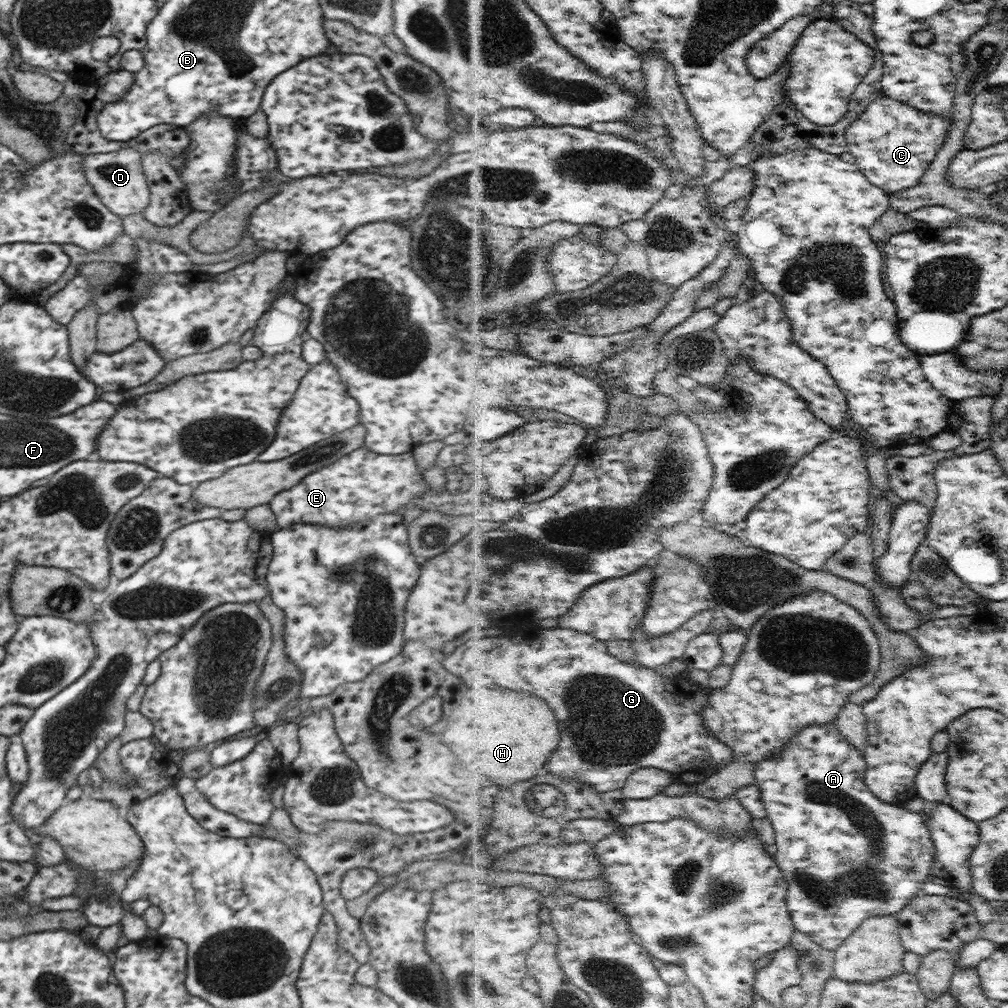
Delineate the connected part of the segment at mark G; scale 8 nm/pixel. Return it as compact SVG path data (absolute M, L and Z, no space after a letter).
M546 628L541 632L538 638L530 638L526 644L526 638L520 636L502 636L502 638L486 638L486 640L468 640L466 644L461 644L454 650L452 656L448 656L444 660L446 670L452 675L459 676L469 689L473 688L493 688L504 690L526 690L526 692L534 692L546 700L550 700L552 708L558 712L558 718L561 721L563 739L561 746L554 752L553 758L549 760L544 772L552 771L561 776L563 779L578 779L583 783L592 785L597 791L610 792L613 790L623 789L629 782L629 778L641 768L656 767L663 768L668 772L672 772L678 782L695 785L702 782L708 782L708 779L721 770L724 770L730 763L737 758L737 752L732 745L726 741L719 739L718 735L710 733L704 724L705 708L711 704L711 697L715 696L714 692L708 692L702 685L698 686L691 682L684 674L677 674L675 677L662 676L657 669L653 669L643 665L642 663L630 663L620 660L610 653L607 641L600 640L597 636L589 632L580 632L576 629L563 628Z

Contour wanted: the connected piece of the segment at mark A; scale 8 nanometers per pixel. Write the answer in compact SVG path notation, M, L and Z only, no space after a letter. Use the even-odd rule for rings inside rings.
M837 722L826 724L826 726L812 726L806 728L804 732L795 736L781 752L780 756L773 755L769 759L760 761L756 764L755 773L757 785L762 789L763 797L769 817L774 823L777 844L775 856L778 866L785 871L790 883L789 905L793 914L793 919L797 930L809 934L818 944L831 949L838 950L869 918L886 915L896 915L904 911L906 906L914 900L914 897L922 893L923 885L931 875L932 866L937 863L936 848L930 836L929 825L927 824L927 813L912 812L906 805L895 805L882 800L882 797L869 787L867 772L869 762L865 751L861 751L853 745L840 730Z

